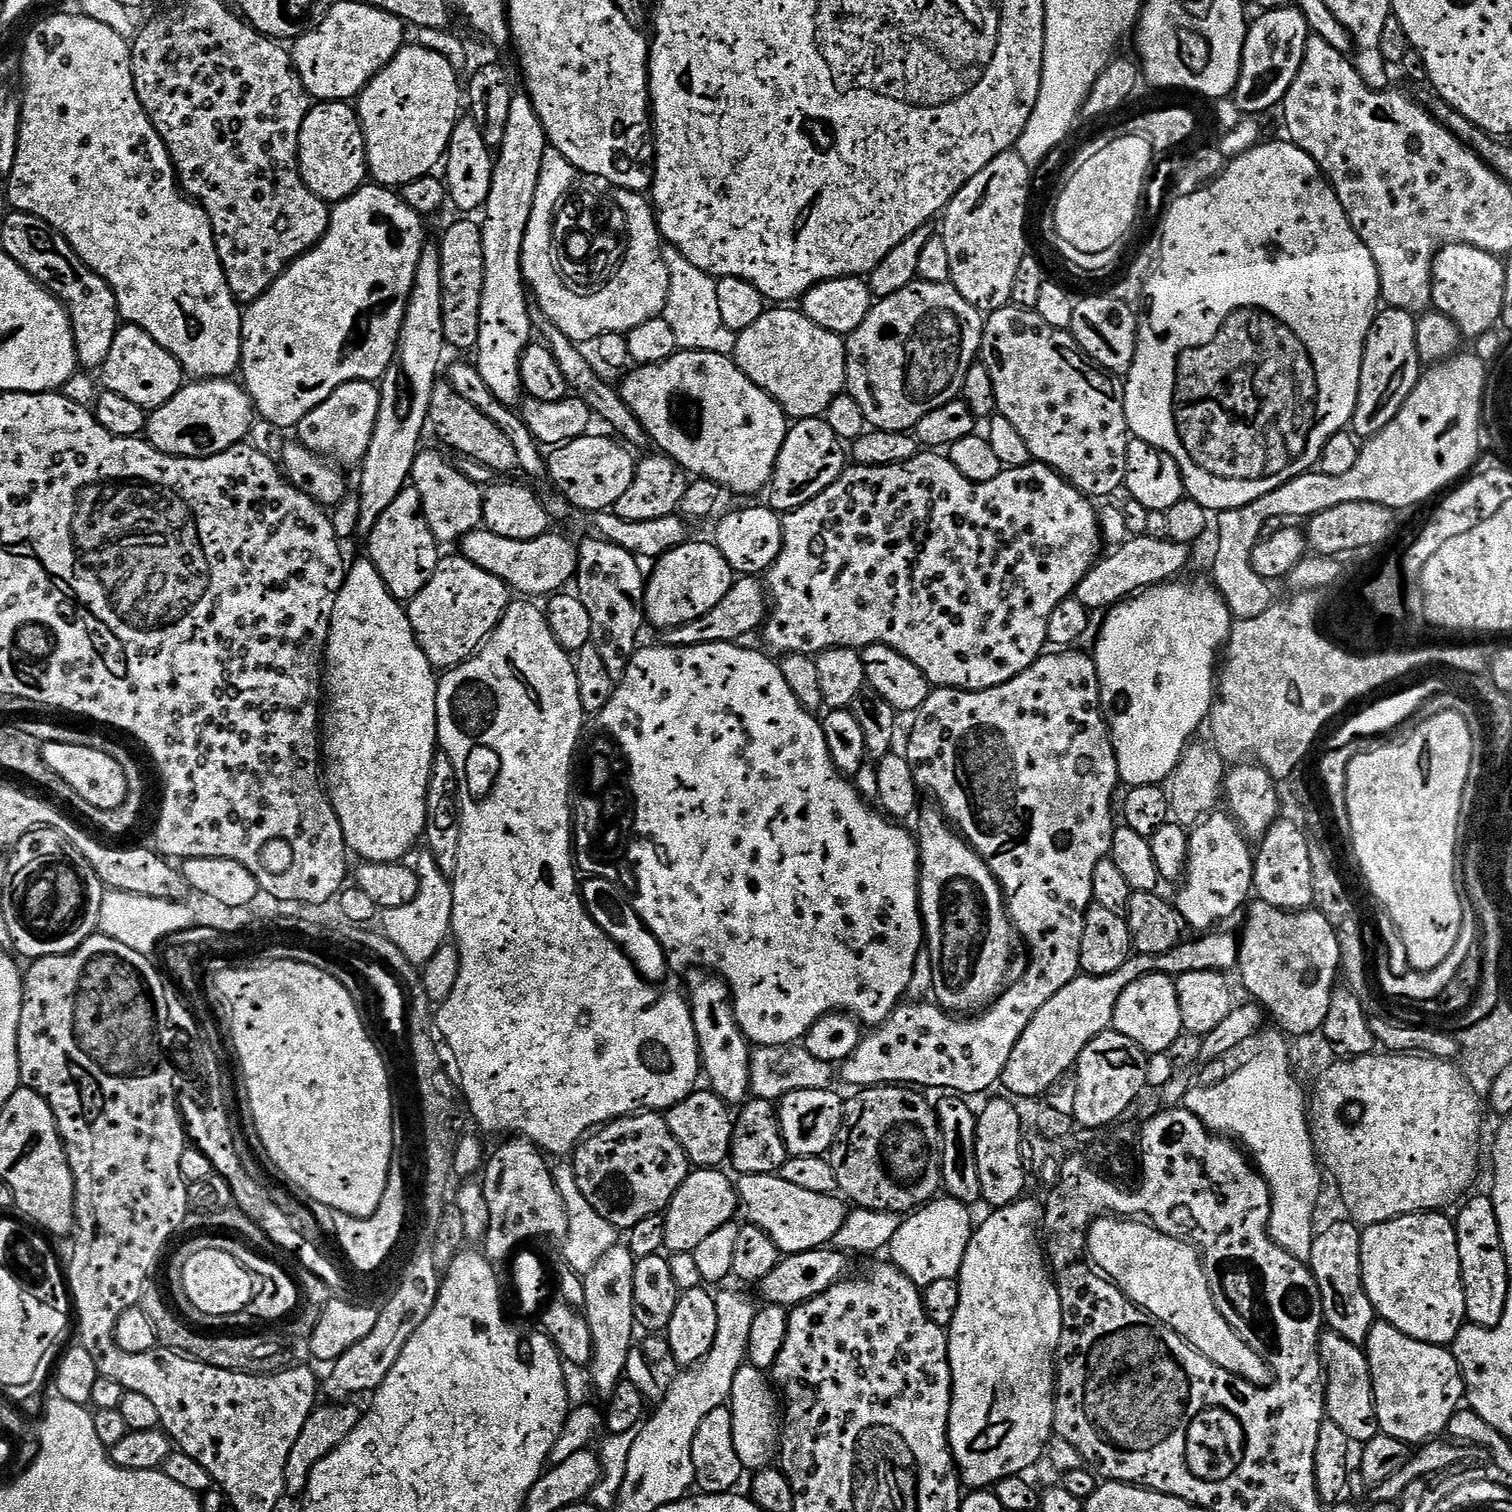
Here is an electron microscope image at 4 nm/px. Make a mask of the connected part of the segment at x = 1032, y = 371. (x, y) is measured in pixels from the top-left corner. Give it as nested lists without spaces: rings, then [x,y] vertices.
[[[1000,308],[984,321],[979,359],[990,370],[990,382],[994,382],[996,412],[1018,430],[1035,463],[1053,468],[1089,498],[1108,496],[1124,488],[1130,433],[1124,413],[1121,377],[1095,364],[1078,346],[1071,331],[1042,322],[1039,314],[1030,308]]]

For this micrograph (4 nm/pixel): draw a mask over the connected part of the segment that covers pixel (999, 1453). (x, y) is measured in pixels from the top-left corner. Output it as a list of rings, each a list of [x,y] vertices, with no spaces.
[[[1021,1198],[1012,1204],[989,1211],[984,1221],[975,1225],[972,1237],[966,1250],[966,1258],[960,1267],[958,1277],[960,1293],[956,1313],[952,1324],[946,1328],[948,1334],[948,1361],[952,1371],[952,1401],[948,1419],[948,1445],[952,1448],[952,1459],[960,1474],[960,1483],[965,1489],[991,1489],[1002,1478],[1018,1476],[1035,1469],[1041,1456],[1045,1455],[1049,1440],[1054,1436],[1056,1427],[1056,1357],[1060,1351],[1062,1338],[1062,1298],[1058,1298],[1058,1286],[1052,1275],[1052,1269],[1042,1247],[1042,1236],[1038,1225],[1042,1220],[1042,1208],[1039,1203]]]

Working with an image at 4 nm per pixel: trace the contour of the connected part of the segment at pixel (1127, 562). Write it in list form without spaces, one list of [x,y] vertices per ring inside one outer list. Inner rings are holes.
[[[1133,536],[1126,539],[1123,544],[1112,550],[1108,557],[1101,557],[1084,576],[1082,582],[1076,587],[1074,597],[1090,612],[1095,610],[1106,610],[1113,604],[1120,603],[1121,600],[1135,595],[1138,591],[1143,591],[1155,584],[1162,584],[1175,579],[1178,572],[1182,571],[1188,562],[1189,547],[1184,544],[1174,543],[1169,539],[1154,539],[1150,536]]]

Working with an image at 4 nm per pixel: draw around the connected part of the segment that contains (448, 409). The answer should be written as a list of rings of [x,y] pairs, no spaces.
[[[447,382],[437,383],[430,402],[428,423],[431,431],[436,431],[437,438],[449,444],[454,451],[461,452],[459,455],[463,459],[476,460],[491,469],[494,474],[517,471],[520,468],[518,454],[508,435],[478,406],[474,406],[474,402],[462,398],[462,394],[458,394],[458,390],[454,390]]]

